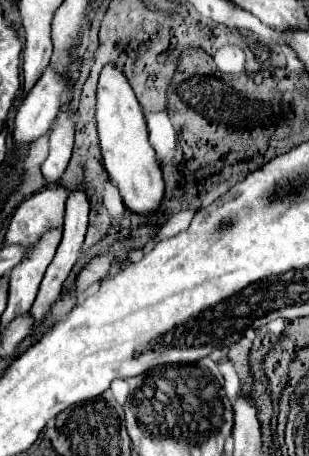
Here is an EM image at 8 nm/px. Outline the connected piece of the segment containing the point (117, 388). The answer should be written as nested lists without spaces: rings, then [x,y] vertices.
[[[124,379],[113,381],[110,388],[107,390],[111,390],[113,398],[115,398],[119,404],[127,402],[129,399],[129,392],[131,392],[127,380]]]

